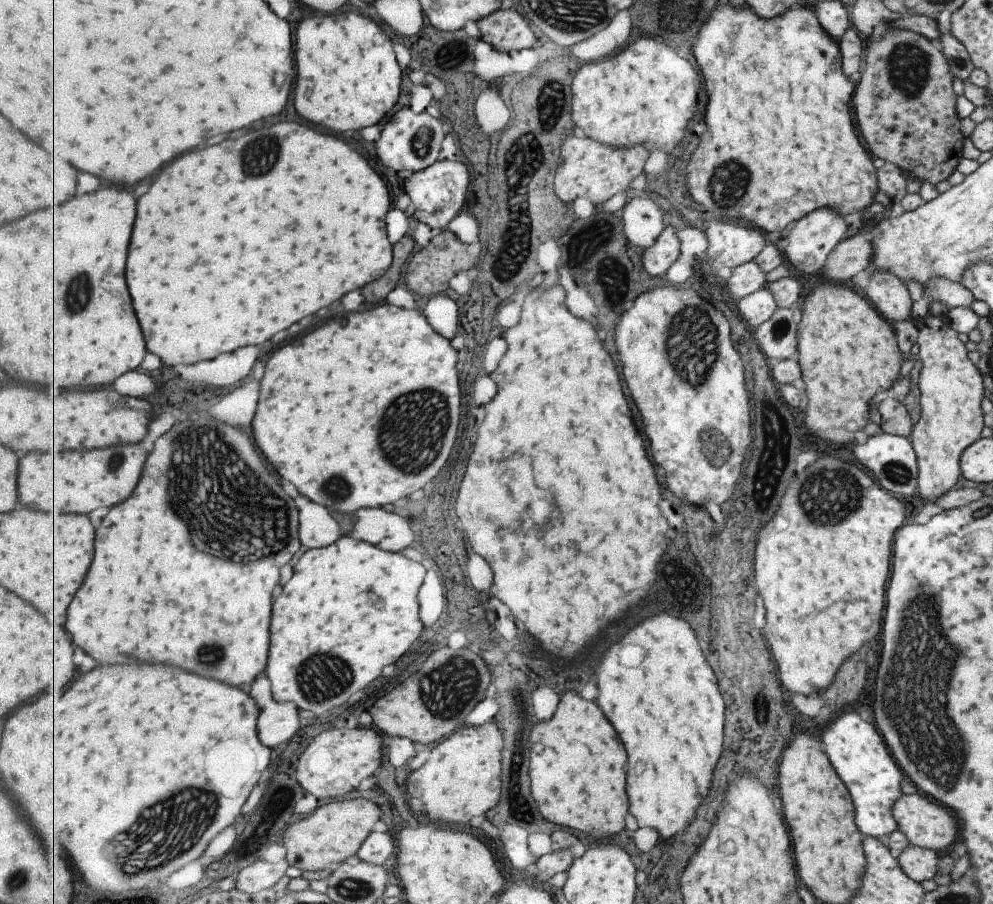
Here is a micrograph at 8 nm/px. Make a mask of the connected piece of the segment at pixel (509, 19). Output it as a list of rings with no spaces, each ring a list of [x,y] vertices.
[[[499,10],[495,16],[491,16],[491,20],[483,20],[483,24],[479,22],[478,25],[481,38],[495,50],[504,53],[533,48],[537,42],[529,22],[513,10]]]

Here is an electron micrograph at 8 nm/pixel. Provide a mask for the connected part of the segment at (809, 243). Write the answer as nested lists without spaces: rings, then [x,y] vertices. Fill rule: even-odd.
[[[820,208],[811,212],[807,218],[802,218],[795,228],[791,229],[784,247],[783,254],[787,257],[787,264],[792,264],[803,274],[815,274],[822,268],[825,257],[833,250],[833,247],[843,239],[845,224],[842,217],[830,208]]]

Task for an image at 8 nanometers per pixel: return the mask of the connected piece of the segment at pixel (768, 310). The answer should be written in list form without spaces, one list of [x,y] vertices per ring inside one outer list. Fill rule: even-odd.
[[[770,289],[758,290],[752,295],[741,299],[735,307],[740,320],[747,322],[752,331],[767,322],[779,308],[776,298]]]

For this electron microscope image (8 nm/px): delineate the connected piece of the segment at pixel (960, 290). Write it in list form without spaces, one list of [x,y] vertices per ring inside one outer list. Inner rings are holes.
[[[934,277],[923,287],[921,298],[912,304],[910,314],[912,317],[925,317],[929,302],[943,301],[947,308],[951,307],[969,307],[975,300],[974,296],[963,285],[953,281]]]

